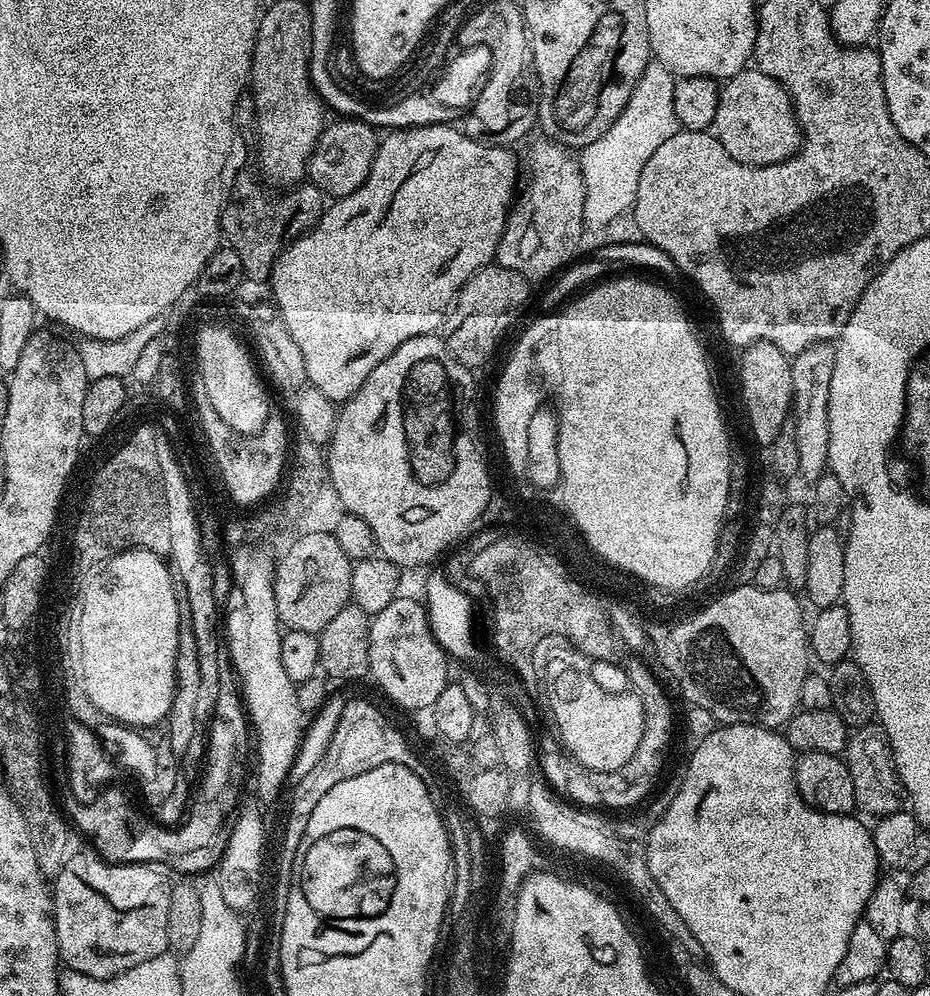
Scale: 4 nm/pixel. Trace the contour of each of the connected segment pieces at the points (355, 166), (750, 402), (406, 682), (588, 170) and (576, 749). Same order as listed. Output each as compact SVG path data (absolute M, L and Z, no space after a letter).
M336 118L325 127L320 141L308 159L307 179L315 184L325 197L339 198L354 194L370 174L370 166L376 157L377 129L360 118Z
M773 343L766 346L752 344L752 351L745 356L744 369L738 372L740 392L744 395L744 408L748 411L748 424L758 443L770 446L778 437L783 424L790 420L792 409L792 362L785 352Z
M396 597L386 610L371 617L370 676L400 708L432 707L450 682L449 657L434 638L428 624L428 609L414 598Z
M650 62L642 74L642 78L636 80L636 86L630 94L630 102L622 110L622 114L594 142L590 142L585 148L579 149L578 159L580 173L586 186L586 198L584 199L584 227L608 228L619 216L624 216L633 211L638 194L638 178L650 162L654 150L666 142L678 131L676 114L674 112L674 86L677 77L665 64Z
M552 660L542 672L544 696L548 700L548 712L556 723L558 739L564 743L563 751L577 764L586 766L592 772L619 772L638 747L644 730L642 702L636 694L625 690L610 693L598 686L587 671L579 672L560 660Z

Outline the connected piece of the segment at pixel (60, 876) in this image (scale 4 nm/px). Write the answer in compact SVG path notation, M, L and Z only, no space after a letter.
M91 851L75 852L65 859L64 867L54 877L52 892L61 961L73 972L93 976L95 980L108 980L142 962L150 962L150 958L165 955L169 951L166 921L170 914L172 884L160 873L163 871L139 862L115 865Z

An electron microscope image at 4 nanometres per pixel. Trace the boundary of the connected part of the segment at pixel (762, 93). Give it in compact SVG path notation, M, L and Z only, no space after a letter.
M755 66L730 77L720 88L714 135L730 158L752 168L771 169L783 165L799 152L802 143L800 121L796 119L792 97L779 82Z

